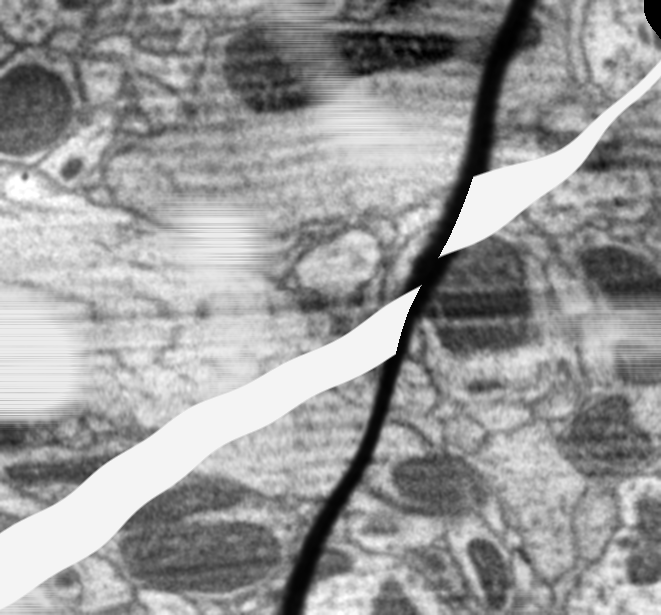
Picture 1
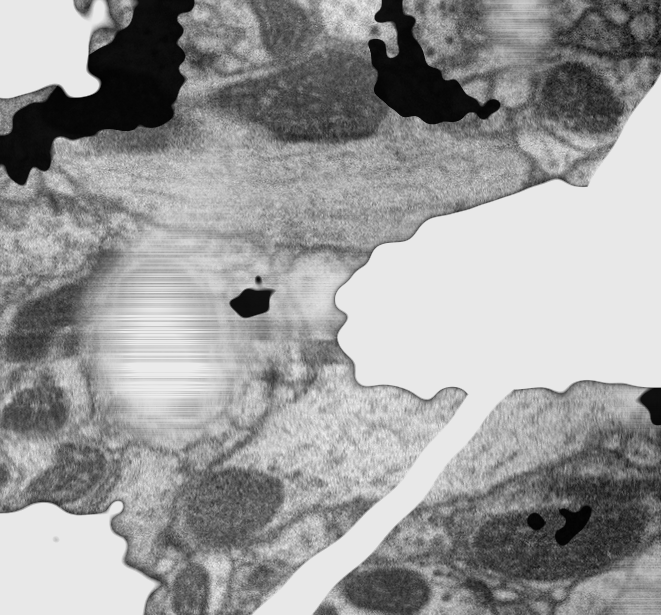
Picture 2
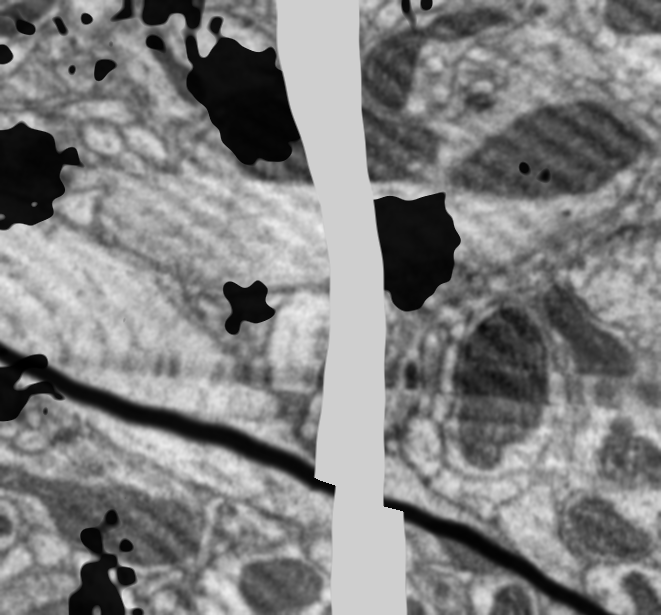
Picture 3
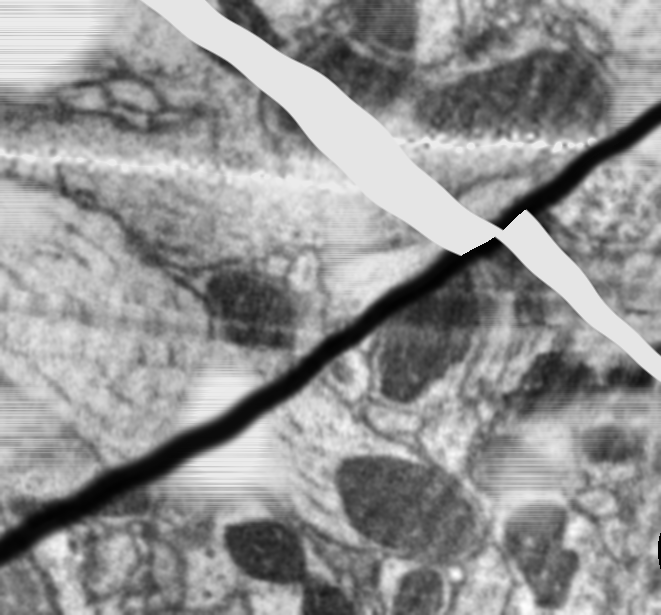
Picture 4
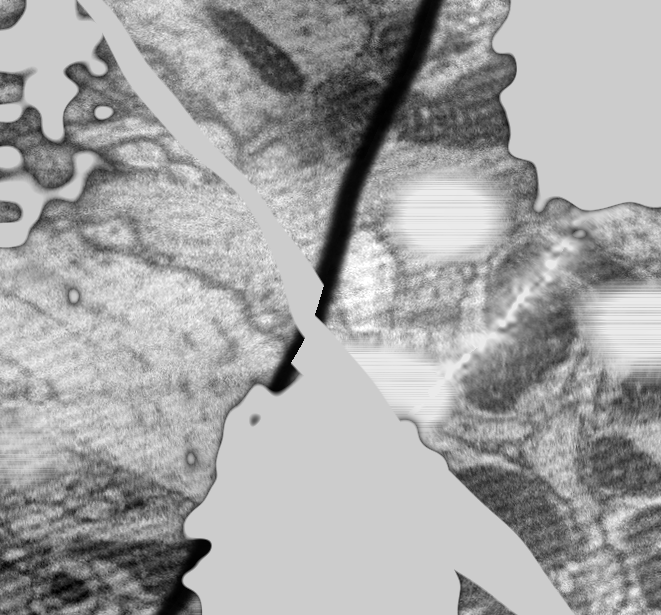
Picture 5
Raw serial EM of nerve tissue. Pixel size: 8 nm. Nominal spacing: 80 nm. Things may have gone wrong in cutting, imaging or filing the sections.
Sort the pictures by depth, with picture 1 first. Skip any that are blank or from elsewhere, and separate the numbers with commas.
1, 2, 3, 5, 4

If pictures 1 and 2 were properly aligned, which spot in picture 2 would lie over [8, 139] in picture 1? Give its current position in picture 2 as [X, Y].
[602, 123]

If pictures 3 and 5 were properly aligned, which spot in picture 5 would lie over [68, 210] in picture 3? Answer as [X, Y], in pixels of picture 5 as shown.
[112, 231]

